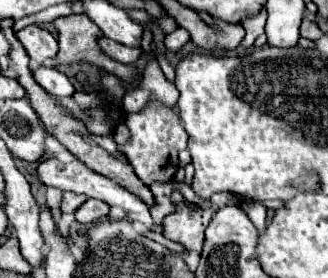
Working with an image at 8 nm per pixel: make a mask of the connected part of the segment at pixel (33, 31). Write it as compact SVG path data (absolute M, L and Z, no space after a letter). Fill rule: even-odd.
M32 24L32 26L26 26L24 30L16 32L16 38L22 42L24 50L28 52L30 60L34 64L42 64L44 60L48 58L54 58L56 52L58 52L58 42L56 38L42 26L38 24Z

